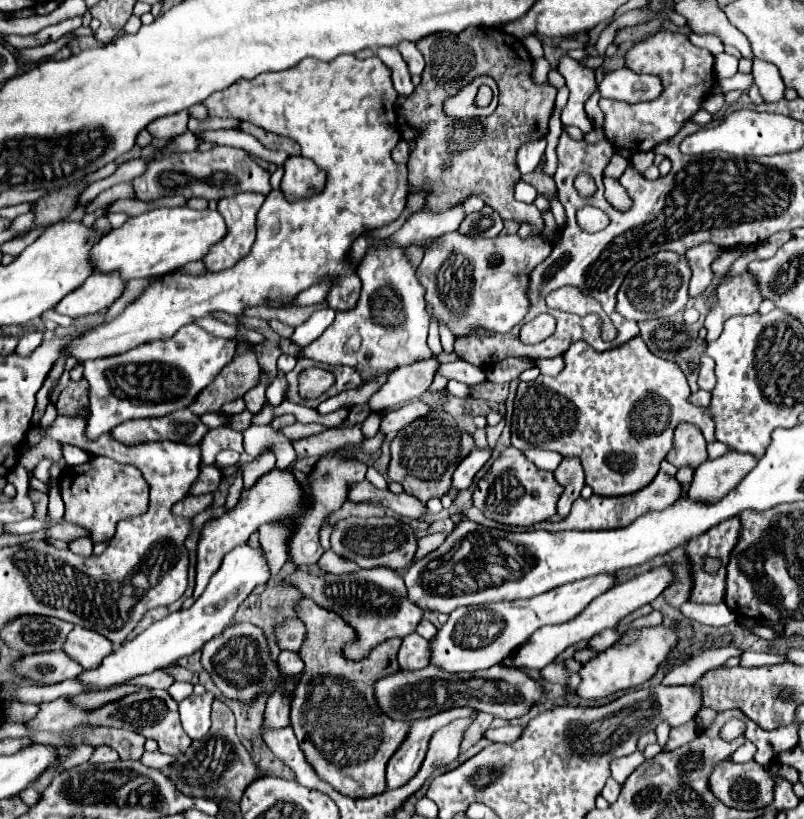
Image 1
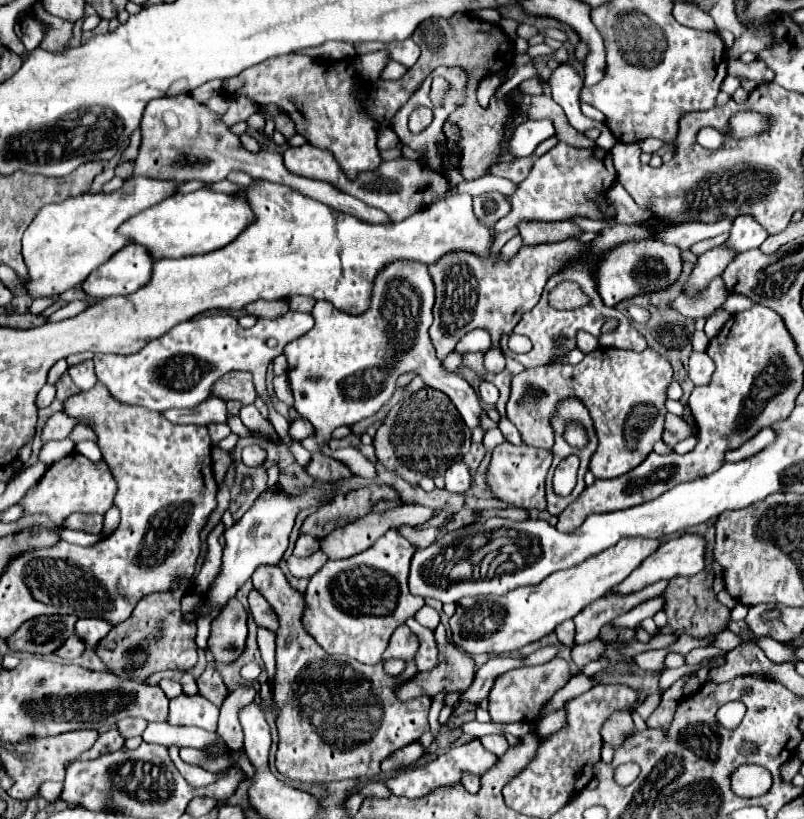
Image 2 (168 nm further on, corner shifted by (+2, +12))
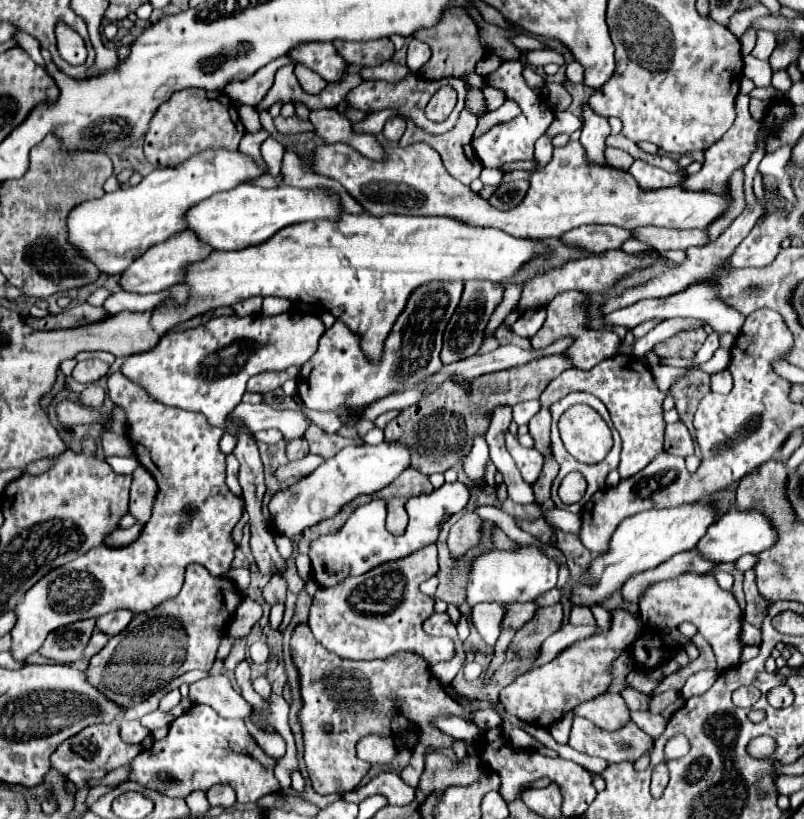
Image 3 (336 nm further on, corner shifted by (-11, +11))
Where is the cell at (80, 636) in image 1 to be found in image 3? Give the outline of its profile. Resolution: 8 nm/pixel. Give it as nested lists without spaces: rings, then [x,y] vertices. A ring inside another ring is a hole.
[[[120,609],[120,611],[112,611],[112,613],[106,613],[106,615],[98,617],[96,619],[96,629],[100,629],[102,633],[112,637],[112,635],[122,633],[128,627],[130,621],[132,621],[132,613]]]

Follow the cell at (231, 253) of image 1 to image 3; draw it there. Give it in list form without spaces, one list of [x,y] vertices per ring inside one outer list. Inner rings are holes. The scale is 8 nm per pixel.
[[[262,129],[260,133],[256,133],[256,135],[246,133],[246,135],[242,137],[242,141],[240,141],[240,151],[246,153],[248,157],[252,157],[260,167],[264,167],[264,173],[268,173],[268,165],[266,165],[266,161],[264,161],[262,155],[260,155],[260,143],[264,141],[264,137],[268,137],[268,133],[266,133],[264,129]]]

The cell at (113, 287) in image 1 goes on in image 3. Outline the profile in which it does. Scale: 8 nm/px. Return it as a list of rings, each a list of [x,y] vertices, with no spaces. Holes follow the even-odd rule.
[[[182,231],[178,235],[172,235],[168,241],[152,245],[146,253],[142,253],[138,259],[132,261],[132,265],[122,273],[120,287],[128,293],[160,293],[176,283],[182,281],[182,273],[190,261],[198,261],[200,257],[206,257],[210,253],[210,245],[202,245],[194,233]]]

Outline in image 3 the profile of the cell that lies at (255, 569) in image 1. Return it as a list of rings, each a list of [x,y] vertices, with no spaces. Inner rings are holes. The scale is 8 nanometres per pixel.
[[[380,443],[376,447],[348,445],[308,477],[272,495],[268,503],[270,529],[286,537],[300,535],[308,525],[312,527],[322,519],[334,517],[344,505],[348,505],[358,495],[376,493],[382,487],[390,485],[408,465],[410,465],[410,453],[402,443]]]

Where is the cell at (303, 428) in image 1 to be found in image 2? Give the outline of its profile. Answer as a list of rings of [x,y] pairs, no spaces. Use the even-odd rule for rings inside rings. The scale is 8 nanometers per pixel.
[[[229,372],[215,386],[213,394],[223,400],[241,400],[243,404],[255,402],[255,386],[249,372]]]

